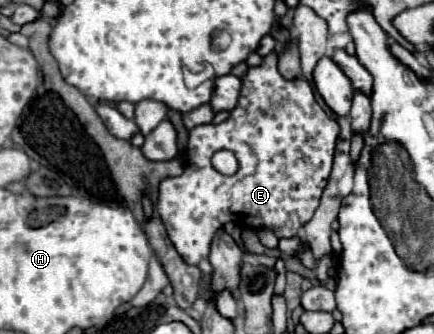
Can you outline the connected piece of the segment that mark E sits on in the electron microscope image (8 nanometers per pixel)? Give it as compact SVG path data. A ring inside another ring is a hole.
M270 53L262 59L262 65L250 67L242 75L240 99L238 99L236 109L230 113L230 117L226 121L222 121L220 125L208 123L208 125L198 125L198 127L190 129L186 159L182 163L184 173L180 177L166 177L160 181L156 213L160 215L160 219L166 227L168 239L176 247L178 255L190 265L198 265L202 259L208 259L210 241L212 241L214 233L230 219L238 221L238 219L246 217L246 223L250 227L256 227L256 229L266 227L266 229L274 231L278 239L294 237L300 231L300 227L310 221L312 213L316 211L316 205L320 203L320 195L330 177L332 155L334 155L340 127L316 103L310 83L302 81L302 77L296 77L294 81L286 81L278 73L276 63L278 63L278 55ZM220 149L232 151L238 159L238 171L230 177L218 173L210 165L212 151L220 151Z

